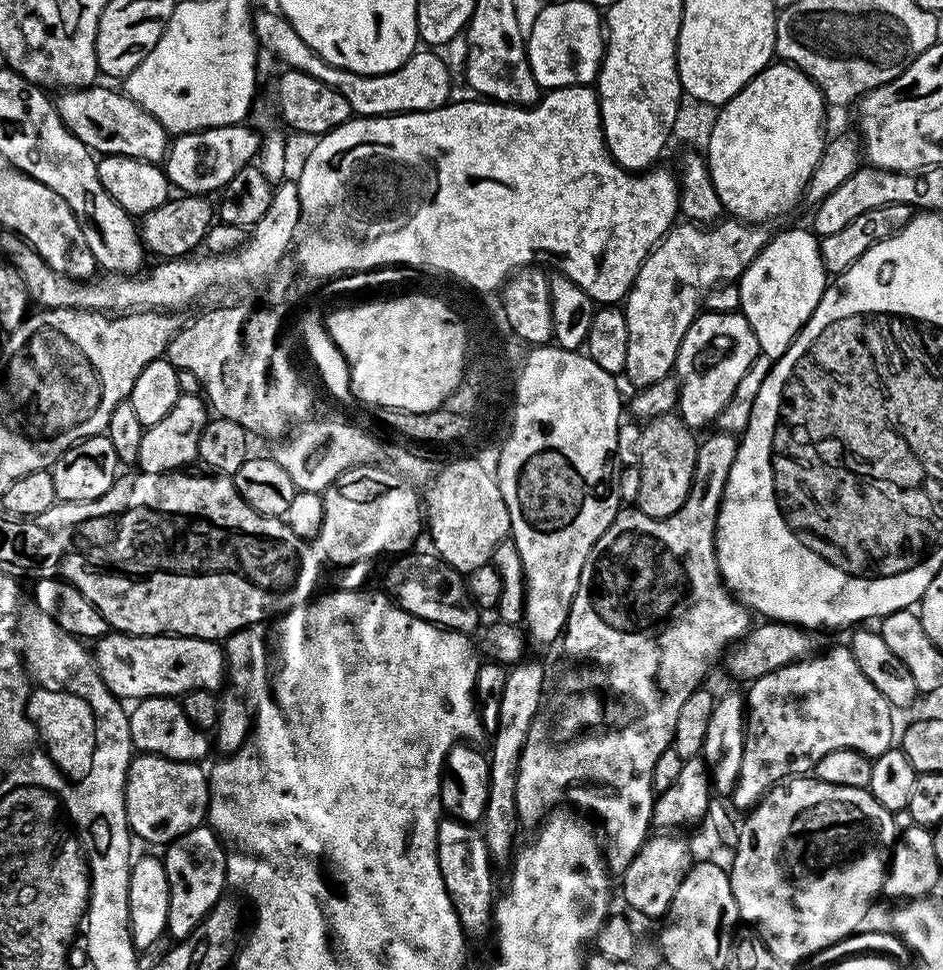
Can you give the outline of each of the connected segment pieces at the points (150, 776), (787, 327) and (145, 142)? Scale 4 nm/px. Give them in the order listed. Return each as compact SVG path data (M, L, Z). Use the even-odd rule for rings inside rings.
M133 755L128 763L128 773L124 783L124 805L128 827L137 841L167 846L173 844L182 834L201 827L208 819L208 777L209 773L200 769L199 763L191 760L171 760L165 756Z
M807 227L804 228L788 228L777 236L775 233L738 279L739 311L744 313L746 322L750 322L750 330L754 330L754 338L758 338L760 355L768 356L774 362L779 356L786 354L786 350L790 350L792 339L802 330L802 326L806 326L810 314L814 314L822 294L830 283L830 273L824 269L822 262L819 239L815 232Z
M100 87L69 88L55 97L58 114L70 134L100 156L125 156L159 165L167 157L170 147L170 134L162 122L142 110L142 106L123 91Z

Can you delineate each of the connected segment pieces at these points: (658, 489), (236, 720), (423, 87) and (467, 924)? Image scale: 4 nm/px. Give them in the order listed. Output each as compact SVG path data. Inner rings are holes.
M669 414L659 416L647 421L640 432L640 481L638 482L638 498L634 501L635 507L642 514L646 514L655 520L666 518L674 514L686 502L690 494L690 486L694 478L694 466L696 465L696 449L698 447L698 436L691 428L687 428L679 415Z
M253 626L232 632L224 637L224 666L226 683L219 693L220 709L214 729L214 748L220 754L231 754L248 741L262 702L270 696L270 644L264 641L259 627Z
M271 7L253 11L252 29L256 35L257 45L265 53L275 56L285 69L293 68L302 74L310 74L318 78L318 82L326 82L326 86L334 86L346 102L350 102L353 113L358 116L397 116L403 112L425 112L441 108L449 103L452 92L452 76L448 73L448 64L436 50L417 50L398 70L390 70L386 74L358 74L354 70L346 70L323 60L313 48L306 46L290 26L290 22L278 10Z
M441 819L436 835L436 853L438 870L442 870L442 882L446 882L446 894L450 894L450 902L458 914L465 937L484 936L487 932L489 935L494 928L494 901L498 895L498 888L492 885L494 865L486 850L483 831L479 827L465 824L462 820Z

